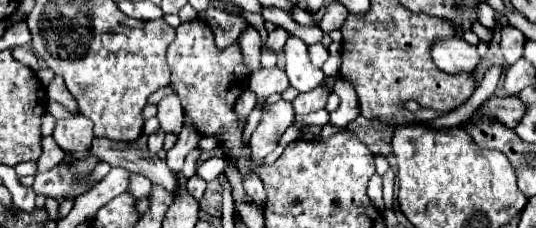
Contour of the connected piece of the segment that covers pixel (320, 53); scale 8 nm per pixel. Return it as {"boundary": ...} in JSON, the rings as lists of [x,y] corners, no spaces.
{"boundary":[[[314,43],[314,45],[308,45],[308,55],[316,67],[322,67],[324,61],[328,59],[328,49],[322,43]]]}

